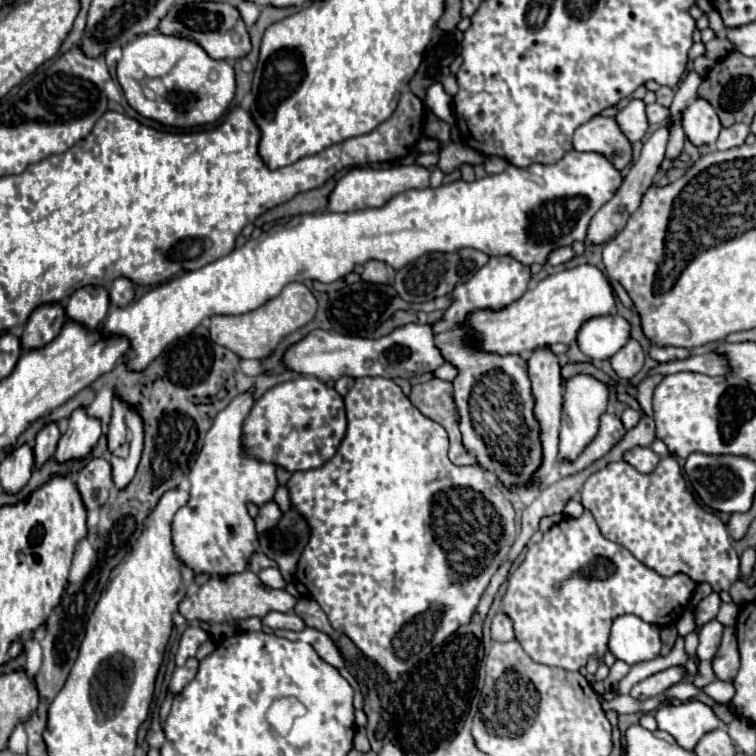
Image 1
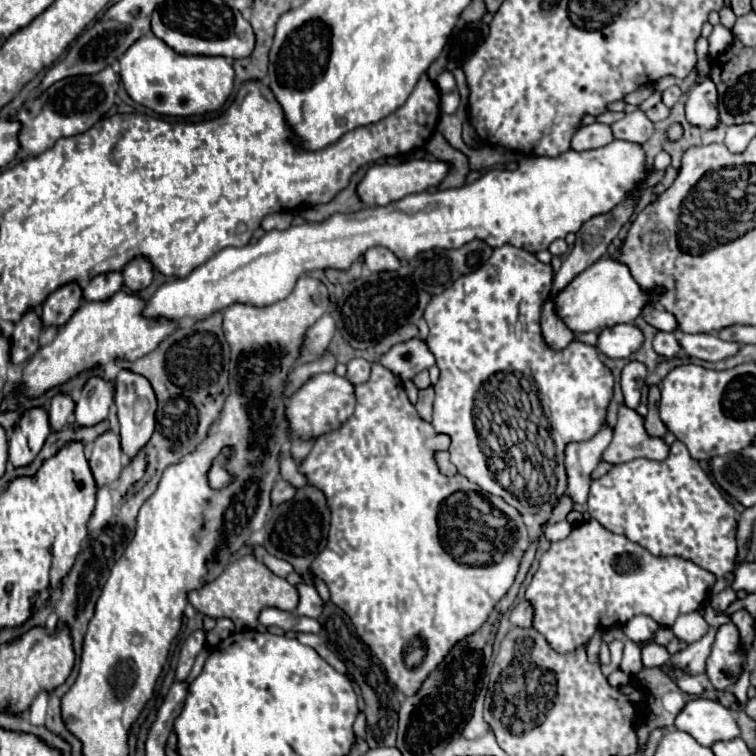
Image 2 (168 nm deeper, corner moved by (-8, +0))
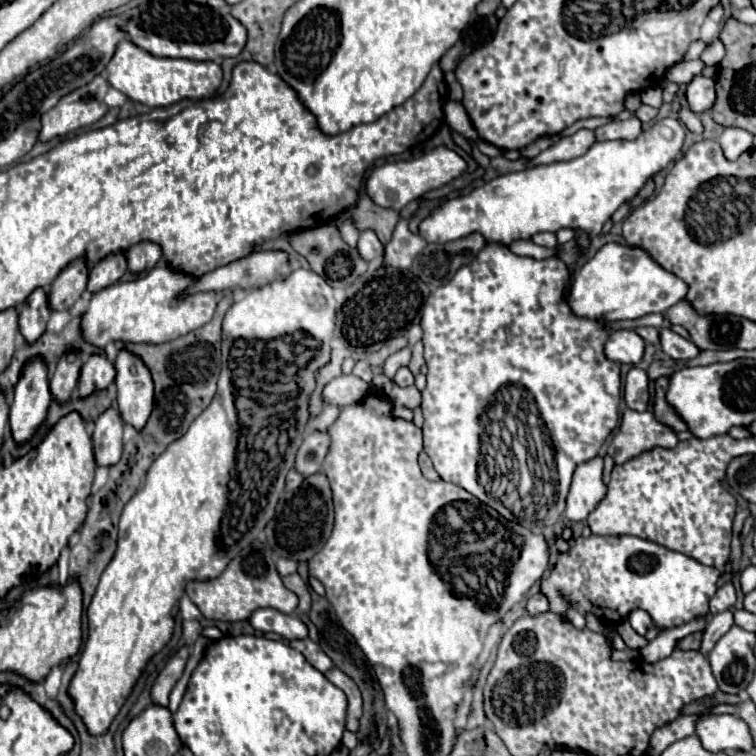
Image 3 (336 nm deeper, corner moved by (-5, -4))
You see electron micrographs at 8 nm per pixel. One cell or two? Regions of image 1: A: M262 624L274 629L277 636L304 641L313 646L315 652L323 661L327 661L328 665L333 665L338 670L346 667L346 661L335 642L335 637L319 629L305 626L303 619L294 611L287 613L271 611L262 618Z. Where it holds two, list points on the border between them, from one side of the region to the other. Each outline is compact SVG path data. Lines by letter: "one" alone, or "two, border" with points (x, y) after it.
A: two, border (305, 628), (297, 631), (289, 629), (275, 630)

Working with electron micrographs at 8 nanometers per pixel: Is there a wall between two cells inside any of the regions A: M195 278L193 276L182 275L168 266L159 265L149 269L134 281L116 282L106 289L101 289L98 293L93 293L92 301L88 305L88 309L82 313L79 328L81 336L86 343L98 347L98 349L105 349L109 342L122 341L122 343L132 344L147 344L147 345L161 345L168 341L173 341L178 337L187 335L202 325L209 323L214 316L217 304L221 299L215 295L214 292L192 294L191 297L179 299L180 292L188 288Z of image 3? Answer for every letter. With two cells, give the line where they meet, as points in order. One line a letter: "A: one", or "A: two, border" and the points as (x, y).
A: one

